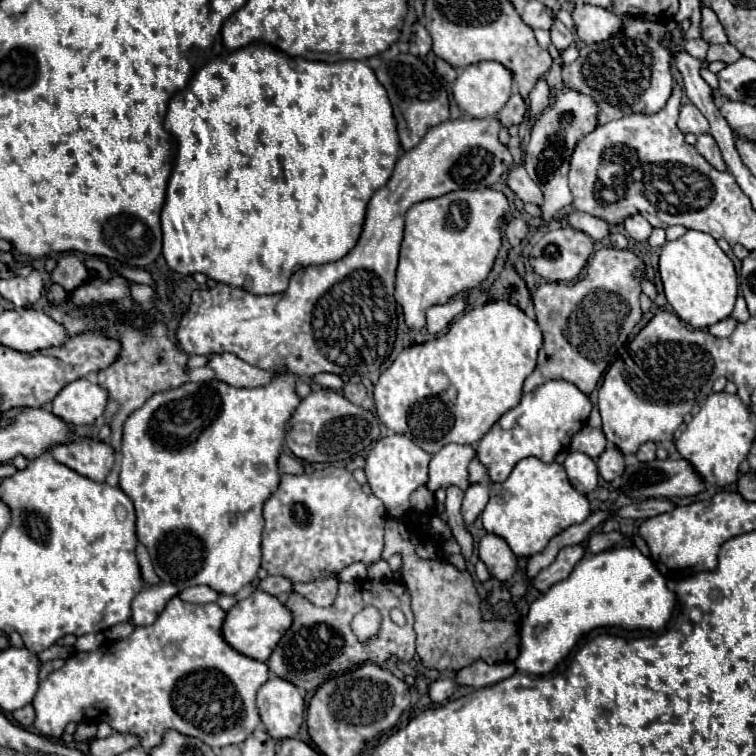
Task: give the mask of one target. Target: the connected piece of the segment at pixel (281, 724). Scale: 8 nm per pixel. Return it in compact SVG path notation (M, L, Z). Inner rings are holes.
M272 676L266 684L260 686L258 710L266 732L274 740L296 736L304 722L302 692L282 678Z

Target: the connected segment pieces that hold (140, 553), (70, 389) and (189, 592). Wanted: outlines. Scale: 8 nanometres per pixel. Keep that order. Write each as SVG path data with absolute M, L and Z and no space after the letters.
M138 544L136 548L136 556L138 556L138 562L140 562L140 568L142 568L142 578L144 578L144 584L158 584L158 576L156 572L152 570L152 562L150 562L150 556L148 556L148 550Z
M86 378L66 384L52 400L52 412L70 424L94 424L106 408L106 390Z
M192 586L192 588L182 590L178 598L190 604L208 604L208 602L216 602L218 594L210 586Z

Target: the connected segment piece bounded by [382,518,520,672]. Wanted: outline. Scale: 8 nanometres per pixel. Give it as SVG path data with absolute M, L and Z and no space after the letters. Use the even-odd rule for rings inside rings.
M388 518L386 534L384 534L384 554L382 558L388 560L392 554L402 554L402 582L410 590L412 596L412 612L414 612L414 632L416 632L416 654L424 668L434 668L440 672L458 672L470 666L476 660L484 660L486 664L500 664L518 658L520 648L520 626L514 622L484 622L480 614L480 596L474 588L474 580L468 570L460 570L446 560L422 560L414 554L414 544L410 540L402 540L398 534L398 522Z

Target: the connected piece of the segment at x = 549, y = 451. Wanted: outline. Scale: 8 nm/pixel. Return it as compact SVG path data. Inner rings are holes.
M550 380L538 386L536 390L522 396L520 404L508 410L474 446L476 460L488 470L492 482L504 482L516 462L526 456L536 456L542 462L554 462L560 450L570 446L570 436L574 436L588 420L592 404L586 394L582 394L576 386L562 380Z

